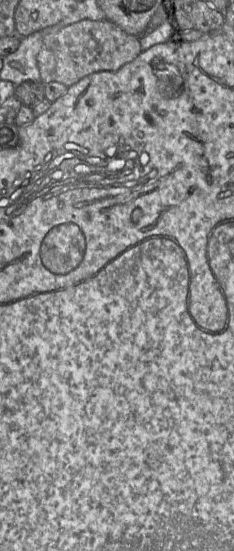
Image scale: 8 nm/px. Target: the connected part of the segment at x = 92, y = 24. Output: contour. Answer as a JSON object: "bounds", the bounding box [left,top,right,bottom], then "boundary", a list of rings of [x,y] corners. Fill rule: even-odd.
{"bounds":[37,19,142,87],"boundary":[[[84,19],[65,26],[44,38],[37,57],[40,81],[43,84],[55,81],[70,87],[92,73],[117,71],[142,52],[139,37],[126,33],[108,19]]]}

